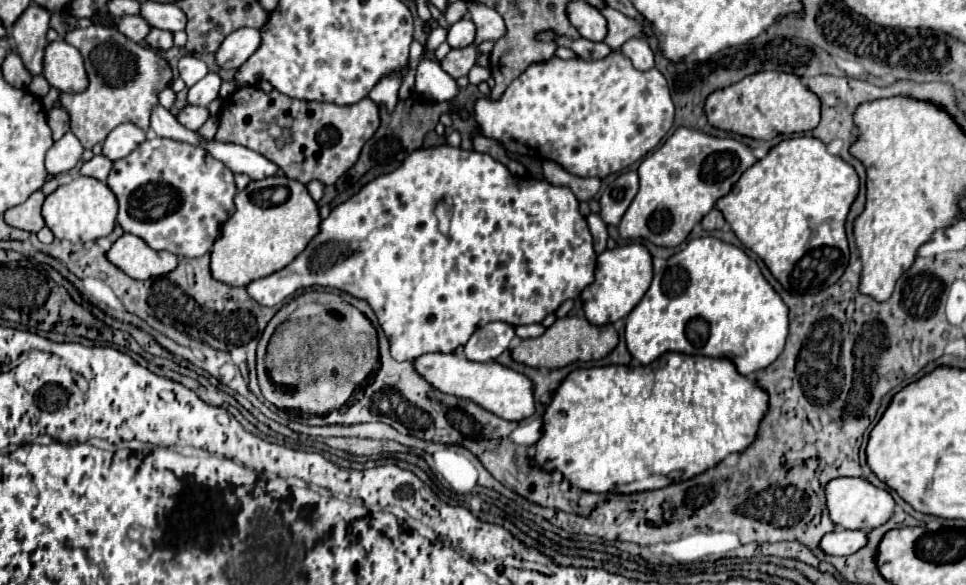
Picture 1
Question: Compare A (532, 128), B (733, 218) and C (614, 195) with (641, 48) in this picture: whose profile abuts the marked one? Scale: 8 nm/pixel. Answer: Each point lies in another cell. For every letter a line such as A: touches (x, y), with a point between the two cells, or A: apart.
A: touches (633, 63)
B: apart
C: apart

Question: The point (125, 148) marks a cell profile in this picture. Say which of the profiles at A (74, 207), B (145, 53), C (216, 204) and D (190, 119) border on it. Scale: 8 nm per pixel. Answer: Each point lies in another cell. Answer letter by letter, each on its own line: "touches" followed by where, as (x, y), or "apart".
A: apart
B: touches (125, 122)
C: touches (131, 152)
D: apart

